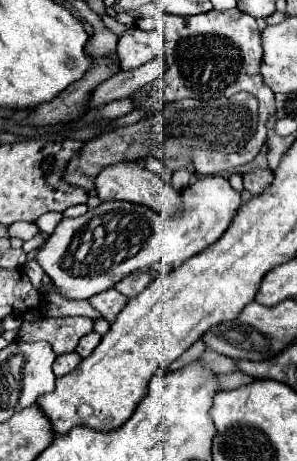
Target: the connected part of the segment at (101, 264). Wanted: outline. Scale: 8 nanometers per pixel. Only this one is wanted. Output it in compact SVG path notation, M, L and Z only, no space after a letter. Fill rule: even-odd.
M222 175L200 177L182 189L180 199L180 211L172 217L162 217L146 205L128 201L104 201L76 219L66 217L58 223L42 251L36 255L36 261L52 277L52 283L64 297L88 299L114 287L126 275L148 269L156 261L178 267L208 245L216 243L242 205L240 193L234 191ZM92 241L102 243L98 245L96 255L92 255Z

